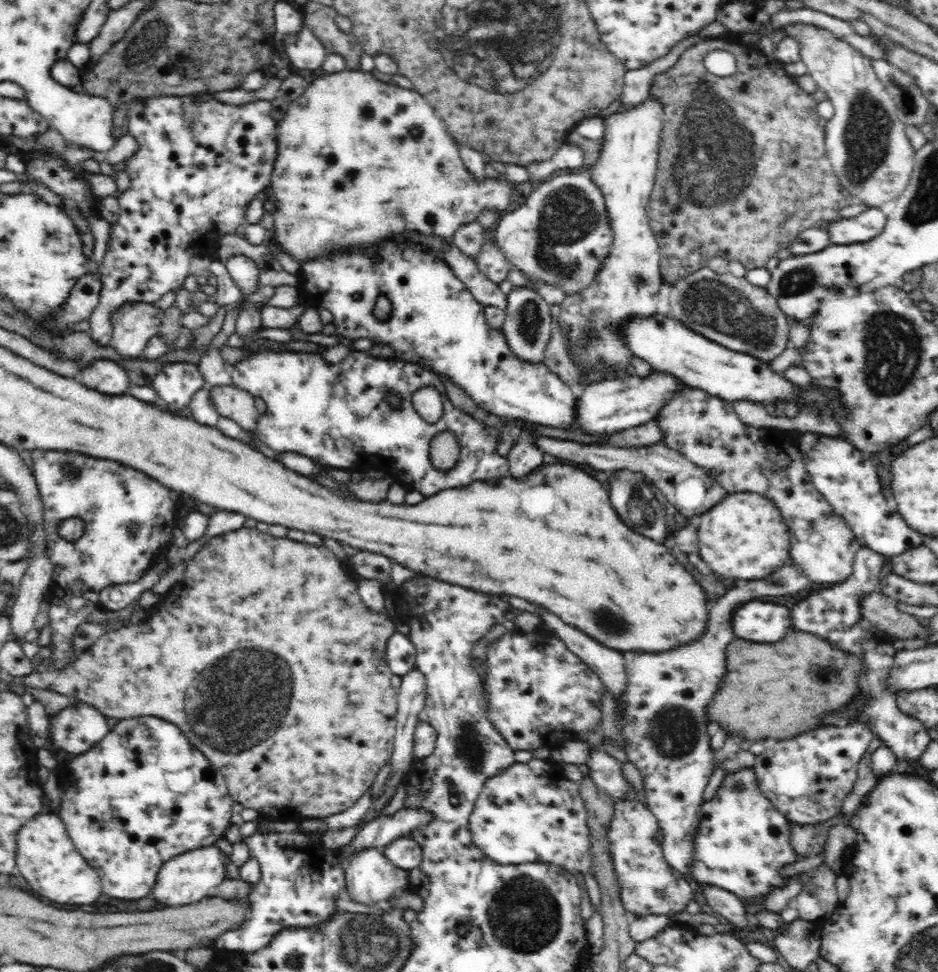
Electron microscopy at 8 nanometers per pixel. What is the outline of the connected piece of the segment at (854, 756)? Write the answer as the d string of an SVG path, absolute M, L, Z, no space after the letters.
M852 722L844 725L816 726L796 738L782 740L778 744L768 744L768 748L756 756L756 763L752 768L753 783L790 822L800 825L817 824L832 819L841 814L844 798L854 787L860 762L867 754L873 737L874 734L867 724Z

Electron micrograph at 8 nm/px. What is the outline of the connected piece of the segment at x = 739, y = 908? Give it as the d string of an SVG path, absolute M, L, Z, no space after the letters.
M704 885L700 890L714 912L724 916L736 927L748 928L748 911L736 895L711 885Z

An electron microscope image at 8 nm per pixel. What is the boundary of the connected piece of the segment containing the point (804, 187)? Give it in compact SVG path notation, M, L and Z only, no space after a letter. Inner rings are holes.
M723 40L702 41L694 48L688 47L678 58L678 62L666 72L655 74L651 80L649 94L660 101L663 108L663 125L661 130L661 142L659 147L659 159L656 185L653 187L647 214L649 224L655 232L656 241L659 244L659 256L663 280L668 284L674 284L679 276L688 276L693 271L707 267L707 263L713 257L722 257L728 261L740 261L746 269L765 267L767 261L776 255L780 248L787 248L794 242L799 232L816 226L826 229L841 218L838 211L850 205L854 200L850 194L839 184L839 177L831 168L825 154L825 129L823 120L816 109L818 101L812 98L810 93L804 91L790 75L780 66L777 60L766 57L762 52L747 46L747 44L732 43ZM712 48L730 51L737 61L736 74L727 77L718 77L710 74L703 64L706 50Z

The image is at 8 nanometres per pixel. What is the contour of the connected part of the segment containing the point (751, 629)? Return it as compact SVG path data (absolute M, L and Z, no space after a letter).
M756 600L742 604L732 616L734 634L752 642L776 642L784 638L790 624L790 612L786 606Z

